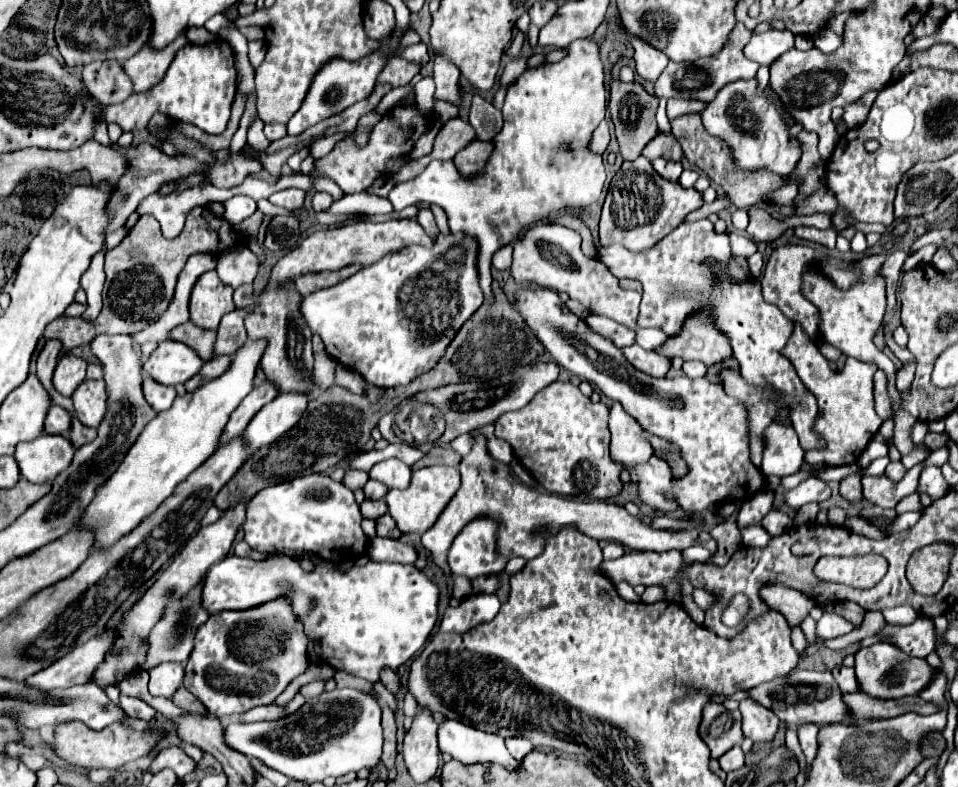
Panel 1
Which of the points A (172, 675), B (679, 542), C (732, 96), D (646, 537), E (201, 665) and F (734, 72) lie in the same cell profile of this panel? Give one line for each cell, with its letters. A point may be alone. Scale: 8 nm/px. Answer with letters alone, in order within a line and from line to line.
A
B D
C
E
F

